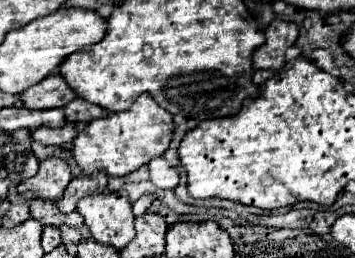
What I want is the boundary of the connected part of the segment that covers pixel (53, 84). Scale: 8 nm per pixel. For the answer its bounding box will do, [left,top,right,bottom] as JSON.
[22,74,76,110]

